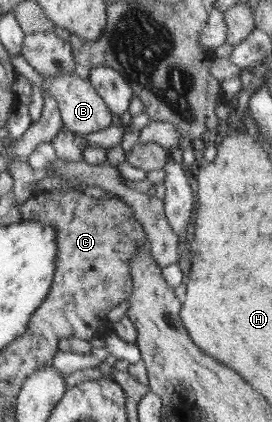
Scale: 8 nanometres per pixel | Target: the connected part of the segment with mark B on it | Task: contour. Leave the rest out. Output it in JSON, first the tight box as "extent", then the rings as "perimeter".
{"extent":[42,73,112,135],"perimeter":[[[75,73],[57,74],[56,76],[42,75],[45,79],[42,82],[42,91],[44,95],[50,95],[55,98],[59,104],[63,126],[69,128],[73,133],[83,135],[104,130],[112,125],[112,112],[91,82],[82,79]]]}

